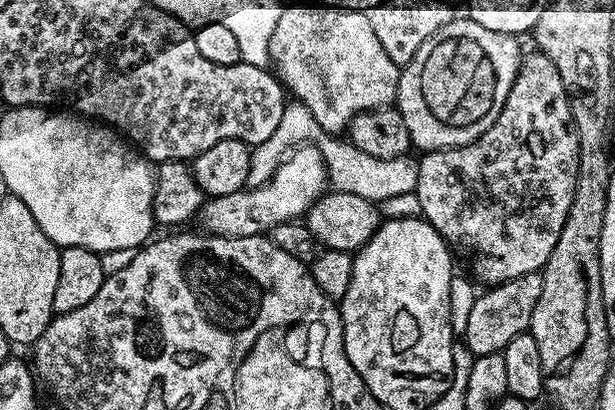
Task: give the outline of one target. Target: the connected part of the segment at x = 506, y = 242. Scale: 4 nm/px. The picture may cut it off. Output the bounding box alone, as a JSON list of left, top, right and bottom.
[415,50,578,286]

